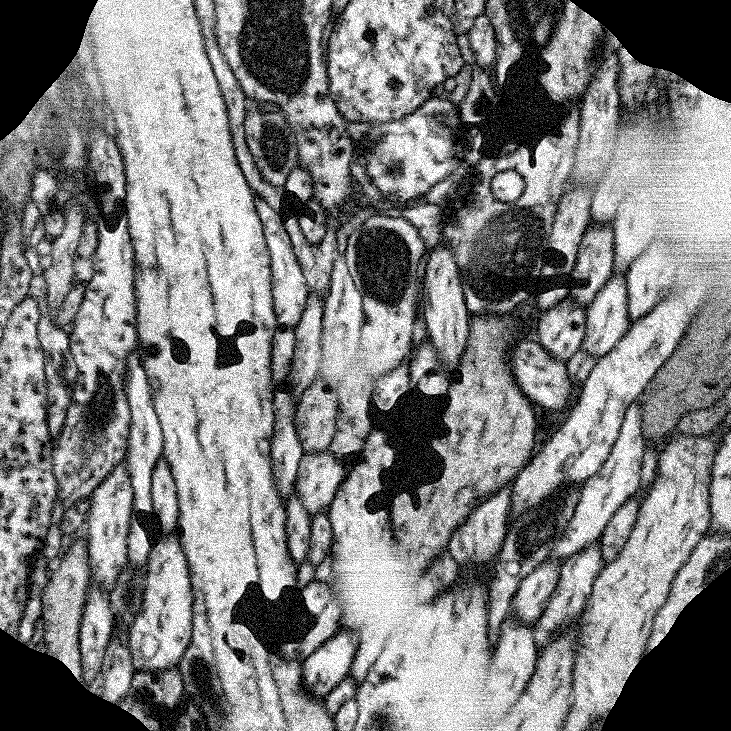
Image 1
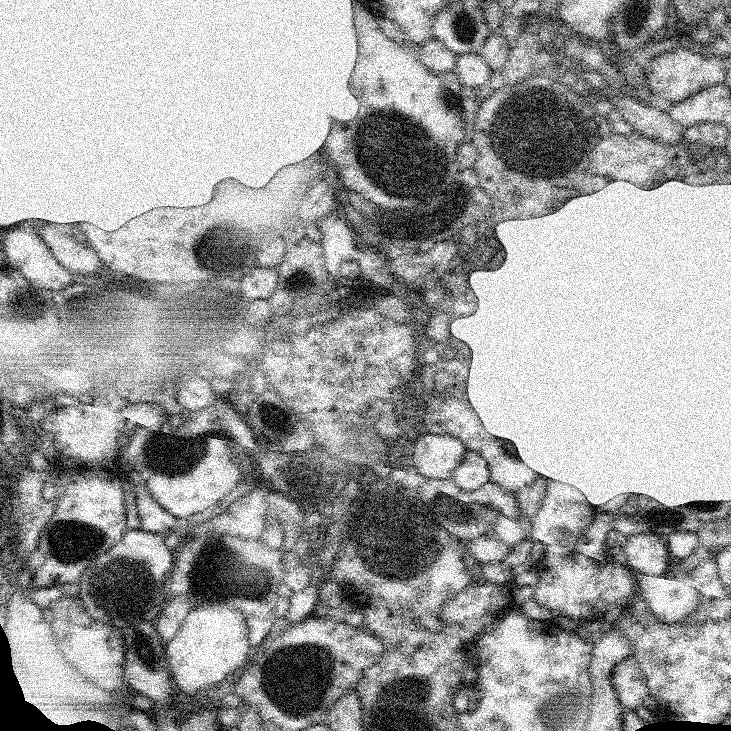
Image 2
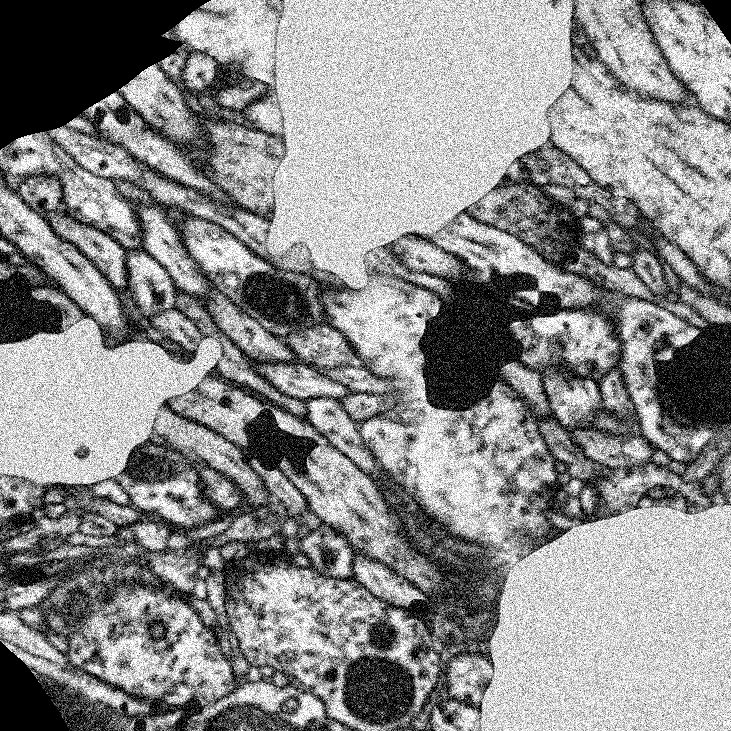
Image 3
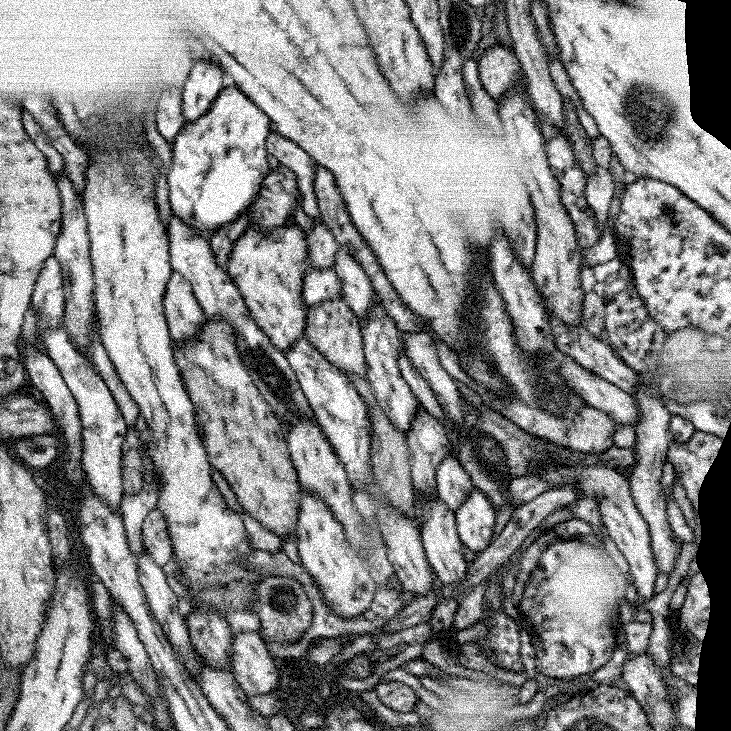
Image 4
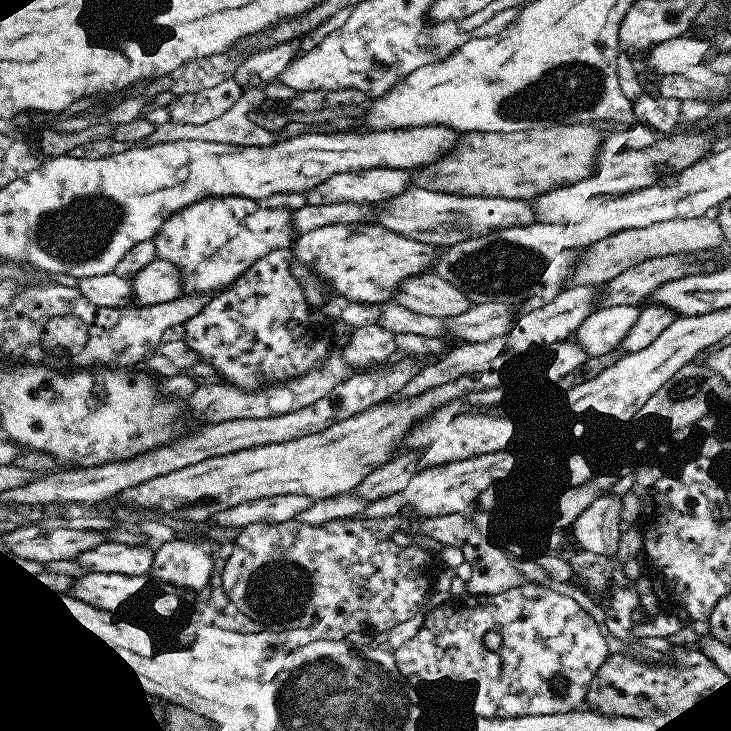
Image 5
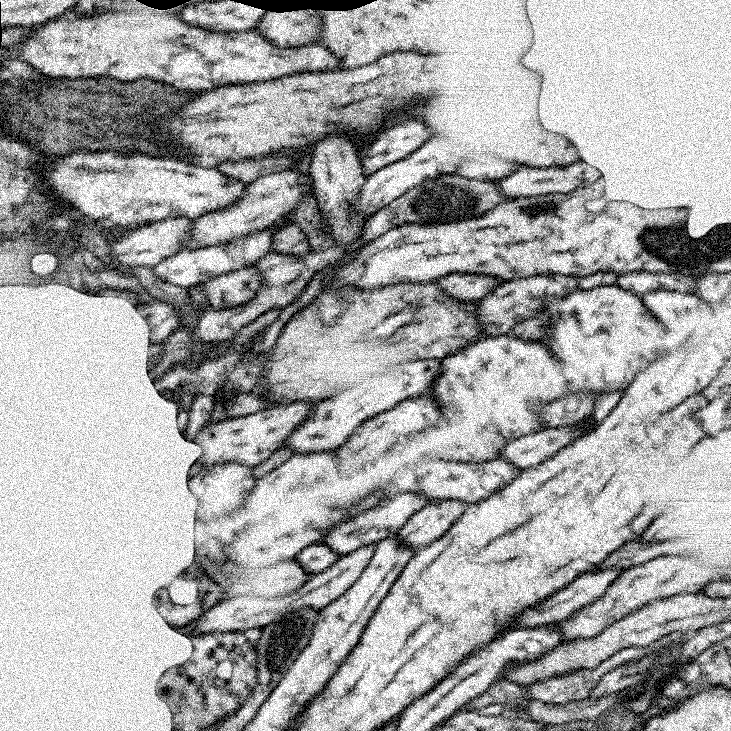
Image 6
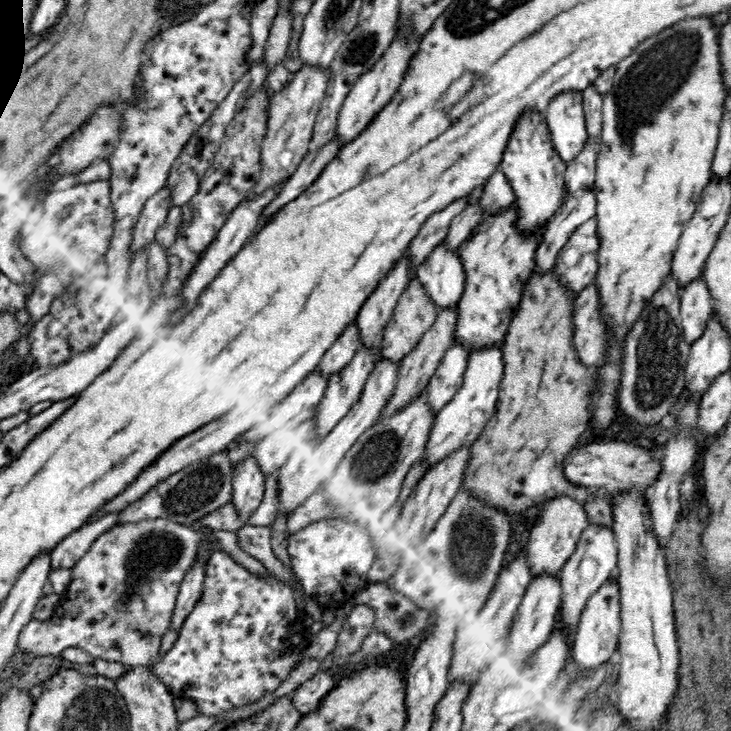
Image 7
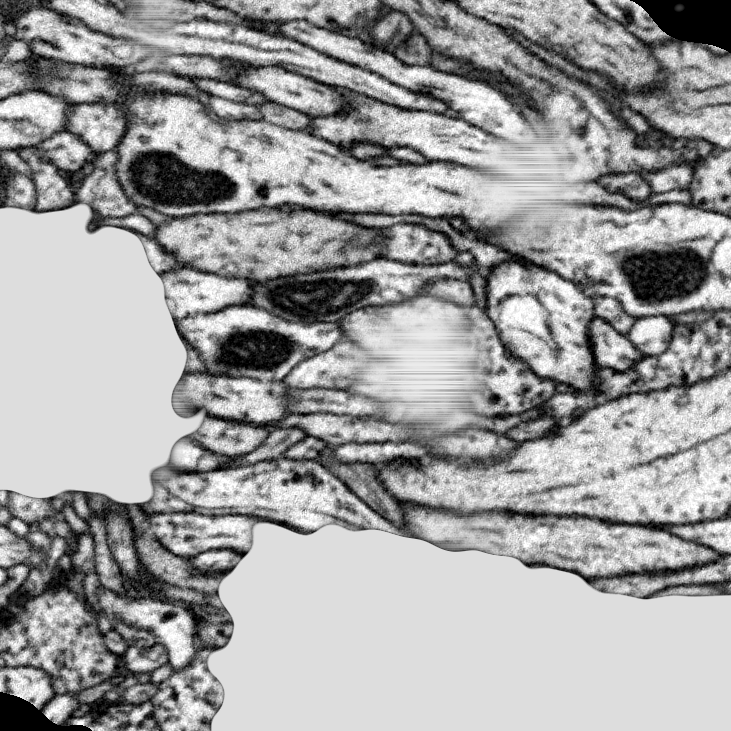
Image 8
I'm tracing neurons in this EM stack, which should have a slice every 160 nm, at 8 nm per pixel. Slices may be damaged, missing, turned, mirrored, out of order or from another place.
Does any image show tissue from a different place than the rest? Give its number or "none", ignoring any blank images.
2

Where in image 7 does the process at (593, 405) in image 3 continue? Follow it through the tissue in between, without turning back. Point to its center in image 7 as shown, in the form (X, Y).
(564, 119)

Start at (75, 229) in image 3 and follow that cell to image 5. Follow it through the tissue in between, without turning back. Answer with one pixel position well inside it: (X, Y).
(652, 320)

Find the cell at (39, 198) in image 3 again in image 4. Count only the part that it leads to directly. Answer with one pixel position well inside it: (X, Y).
(398, 697)

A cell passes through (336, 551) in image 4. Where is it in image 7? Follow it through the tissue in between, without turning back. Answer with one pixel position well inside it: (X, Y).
(428, 503)

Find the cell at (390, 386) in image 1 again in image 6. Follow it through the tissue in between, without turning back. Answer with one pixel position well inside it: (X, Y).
(370, 438)

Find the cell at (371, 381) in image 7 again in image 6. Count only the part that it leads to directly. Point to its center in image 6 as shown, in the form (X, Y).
(282, 539)

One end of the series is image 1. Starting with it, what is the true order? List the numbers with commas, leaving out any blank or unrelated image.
1, 7, 6, 4, 8, 5, 3

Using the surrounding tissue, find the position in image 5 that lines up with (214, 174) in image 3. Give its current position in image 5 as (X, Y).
(604, 193)

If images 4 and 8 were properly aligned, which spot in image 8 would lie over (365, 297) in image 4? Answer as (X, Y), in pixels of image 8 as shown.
(373, 414)

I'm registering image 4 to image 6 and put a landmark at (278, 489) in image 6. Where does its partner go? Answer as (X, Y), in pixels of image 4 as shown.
(367, 484)

